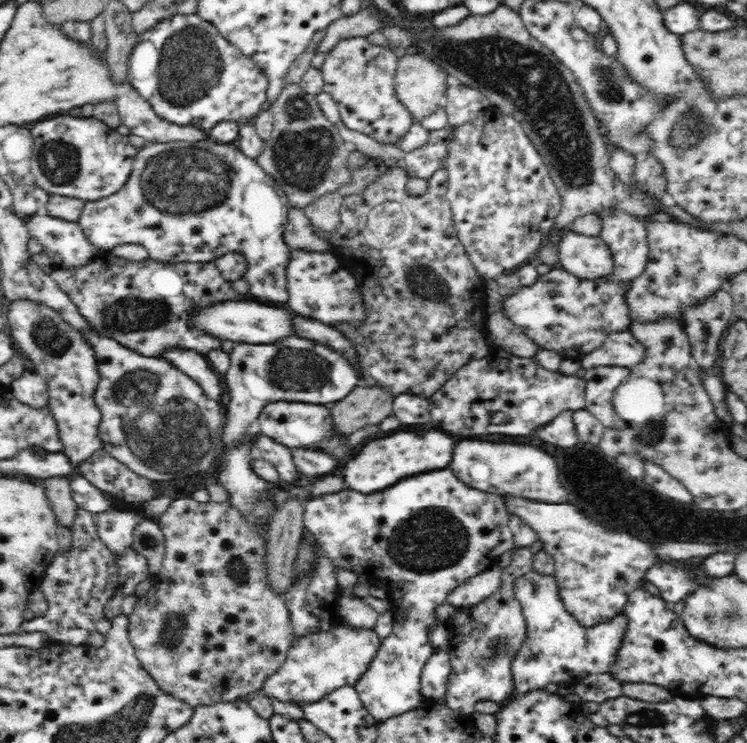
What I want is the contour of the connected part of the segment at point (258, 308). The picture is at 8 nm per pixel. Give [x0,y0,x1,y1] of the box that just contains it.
[196,300,295,344]

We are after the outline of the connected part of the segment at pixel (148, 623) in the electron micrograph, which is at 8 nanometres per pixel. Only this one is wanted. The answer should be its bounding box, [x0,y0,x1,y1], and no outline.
[129,497,296,708]

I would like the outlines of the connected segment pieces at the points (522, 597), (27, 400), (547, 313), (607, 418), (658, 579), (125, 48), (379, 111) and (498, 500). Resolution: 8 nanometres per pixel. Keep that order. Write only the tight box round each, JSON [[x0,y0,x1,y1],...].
[[511,570,628,693],[8,370,48,408],[503,210,648,359],[584,366,630,429],[644,562,698,606],[105,13,138,82],[320,37,413,145],[304,470,516,722]]

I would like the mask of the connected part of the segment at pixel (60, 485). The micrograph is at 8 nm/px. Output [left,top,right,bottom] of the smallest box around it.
[46,476,77,527]

